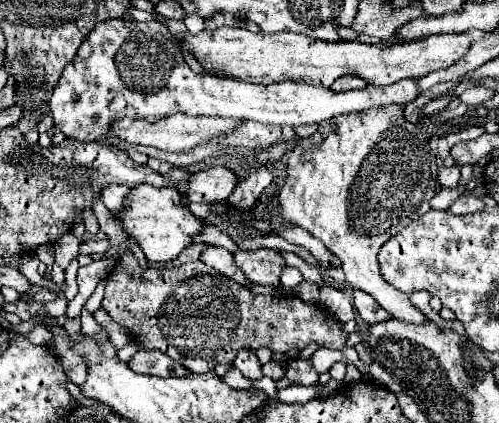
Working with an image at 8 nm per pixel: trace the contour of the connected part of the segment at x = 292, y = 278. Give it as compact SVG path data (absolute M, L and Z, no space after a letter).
M283 267L283 273L281 273L281 283L283 283L283 287L287 287L287 289L291 289L291 287L295 287L297 283L301 283L303 281L303 277L301 277L301 273L299 273L299 269L295 269L295 267Z

